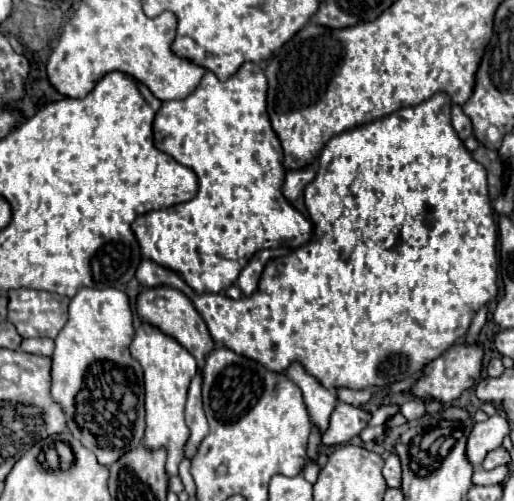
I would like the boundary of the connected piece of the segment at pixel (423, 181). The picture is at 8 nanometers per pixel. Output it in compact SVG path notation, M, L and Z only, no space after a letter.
M435 94L433 98L425 100L419 106L401 108L385 118L379 118L371 124L357 126L343 134L333 136L317 158L317 176L305 188L305 206L313 222L313 236L307 244L295 248L293 252L269 260L265 266L259 286L251 296L241 296L239 300L231 300L225 294L195 294L173 270L167 270L153 260L141 260L137 266L135 278L139 284L153 288L153 286L171 286L185 292L197 312L207 322L211 338L215 344L233 350L245 358L253 358L267 370L283 374L293 362L299 362L305 372L315 376L327 390L351 388L363 390L371 386L387 386L411 376L417 376L419 370L441 356L449 346L453 346L461 336L467 334L475 312L489 300L497 296L497 226L493 220L493 208L487 194L487 172L485 168L471 158L465 150L463 142L457 138L451 126L451 100L447 94Z

